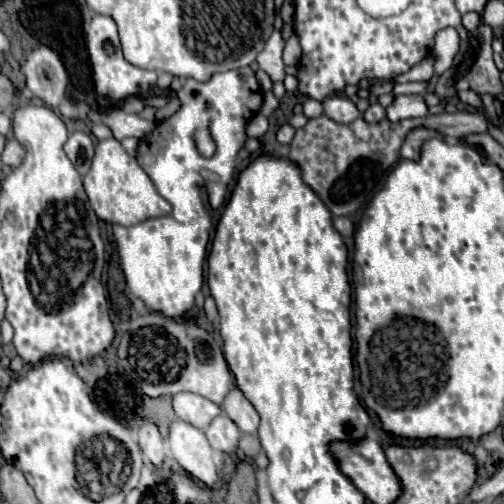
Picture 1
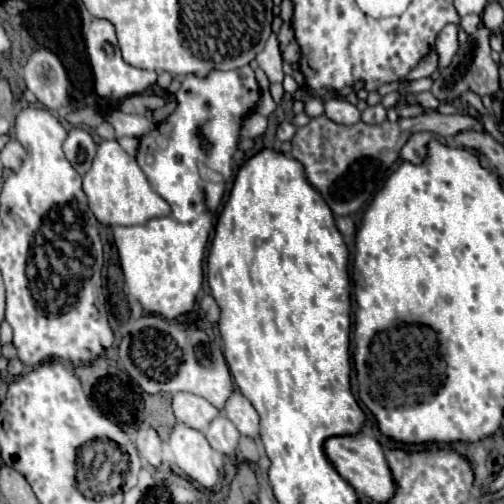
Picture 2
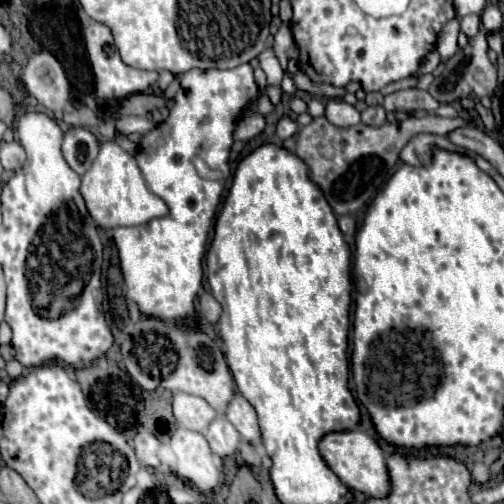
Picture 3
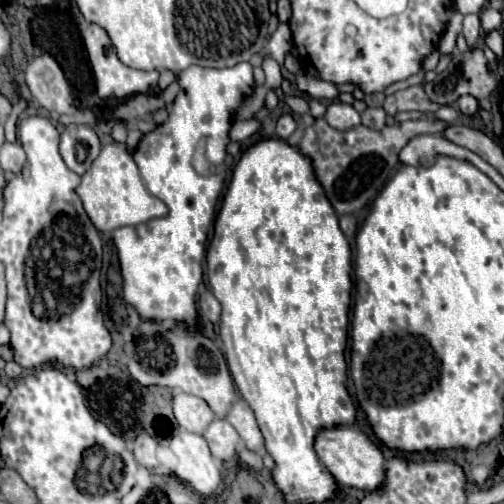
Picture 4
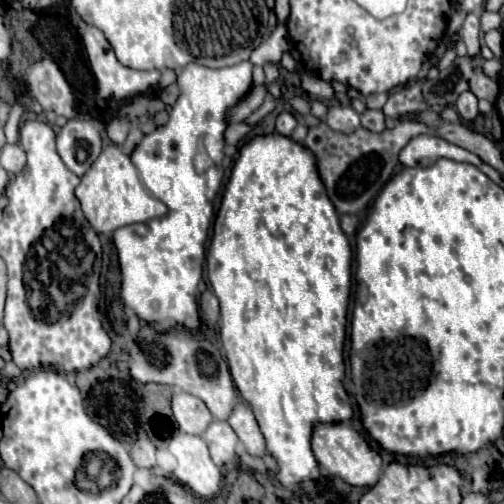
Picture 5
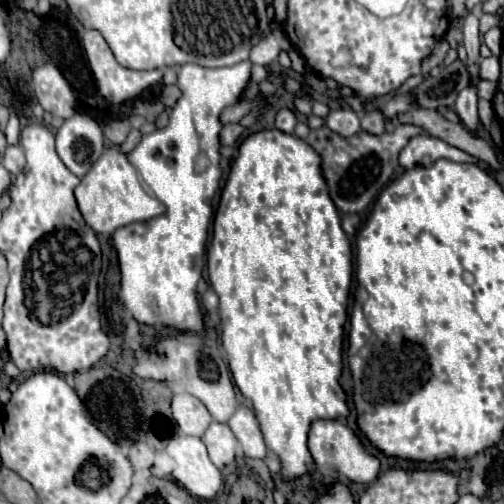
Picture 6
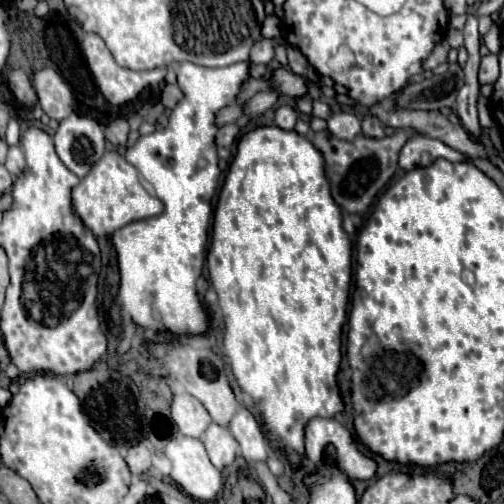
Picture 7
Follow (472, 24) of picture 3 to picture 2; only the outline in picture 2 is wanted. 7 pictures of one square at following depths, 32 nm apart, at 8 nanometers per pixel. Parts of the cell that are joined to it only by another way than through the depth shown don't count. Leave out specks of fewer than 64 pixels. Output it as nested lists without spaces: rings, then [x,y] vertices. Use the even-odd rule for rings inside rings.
[[[468,14],[468,16],[464,16],[464,18],[460,20],[460,26],[462,26],[462,30],[464,30],[468,36],[470,36],[472,32],[476,32],[478,24],[480,24],[480,16],[478,16],[478,14]]]

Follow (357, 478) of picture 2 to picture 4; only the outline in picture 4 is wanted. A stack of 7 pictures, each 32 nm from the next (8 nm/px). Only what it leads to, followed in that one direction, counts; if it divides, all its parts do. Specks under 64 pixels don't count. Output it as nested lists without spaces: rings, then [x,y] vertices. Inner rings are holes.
[[[354,426],[344,428],[324,428],[320,436],[316,436],[316,454],[324,468],[342,484],[354,486],[366,492],[372,492],[382,486],[384,480],[384,458],[382,452],[372,444],[372,440]]]

